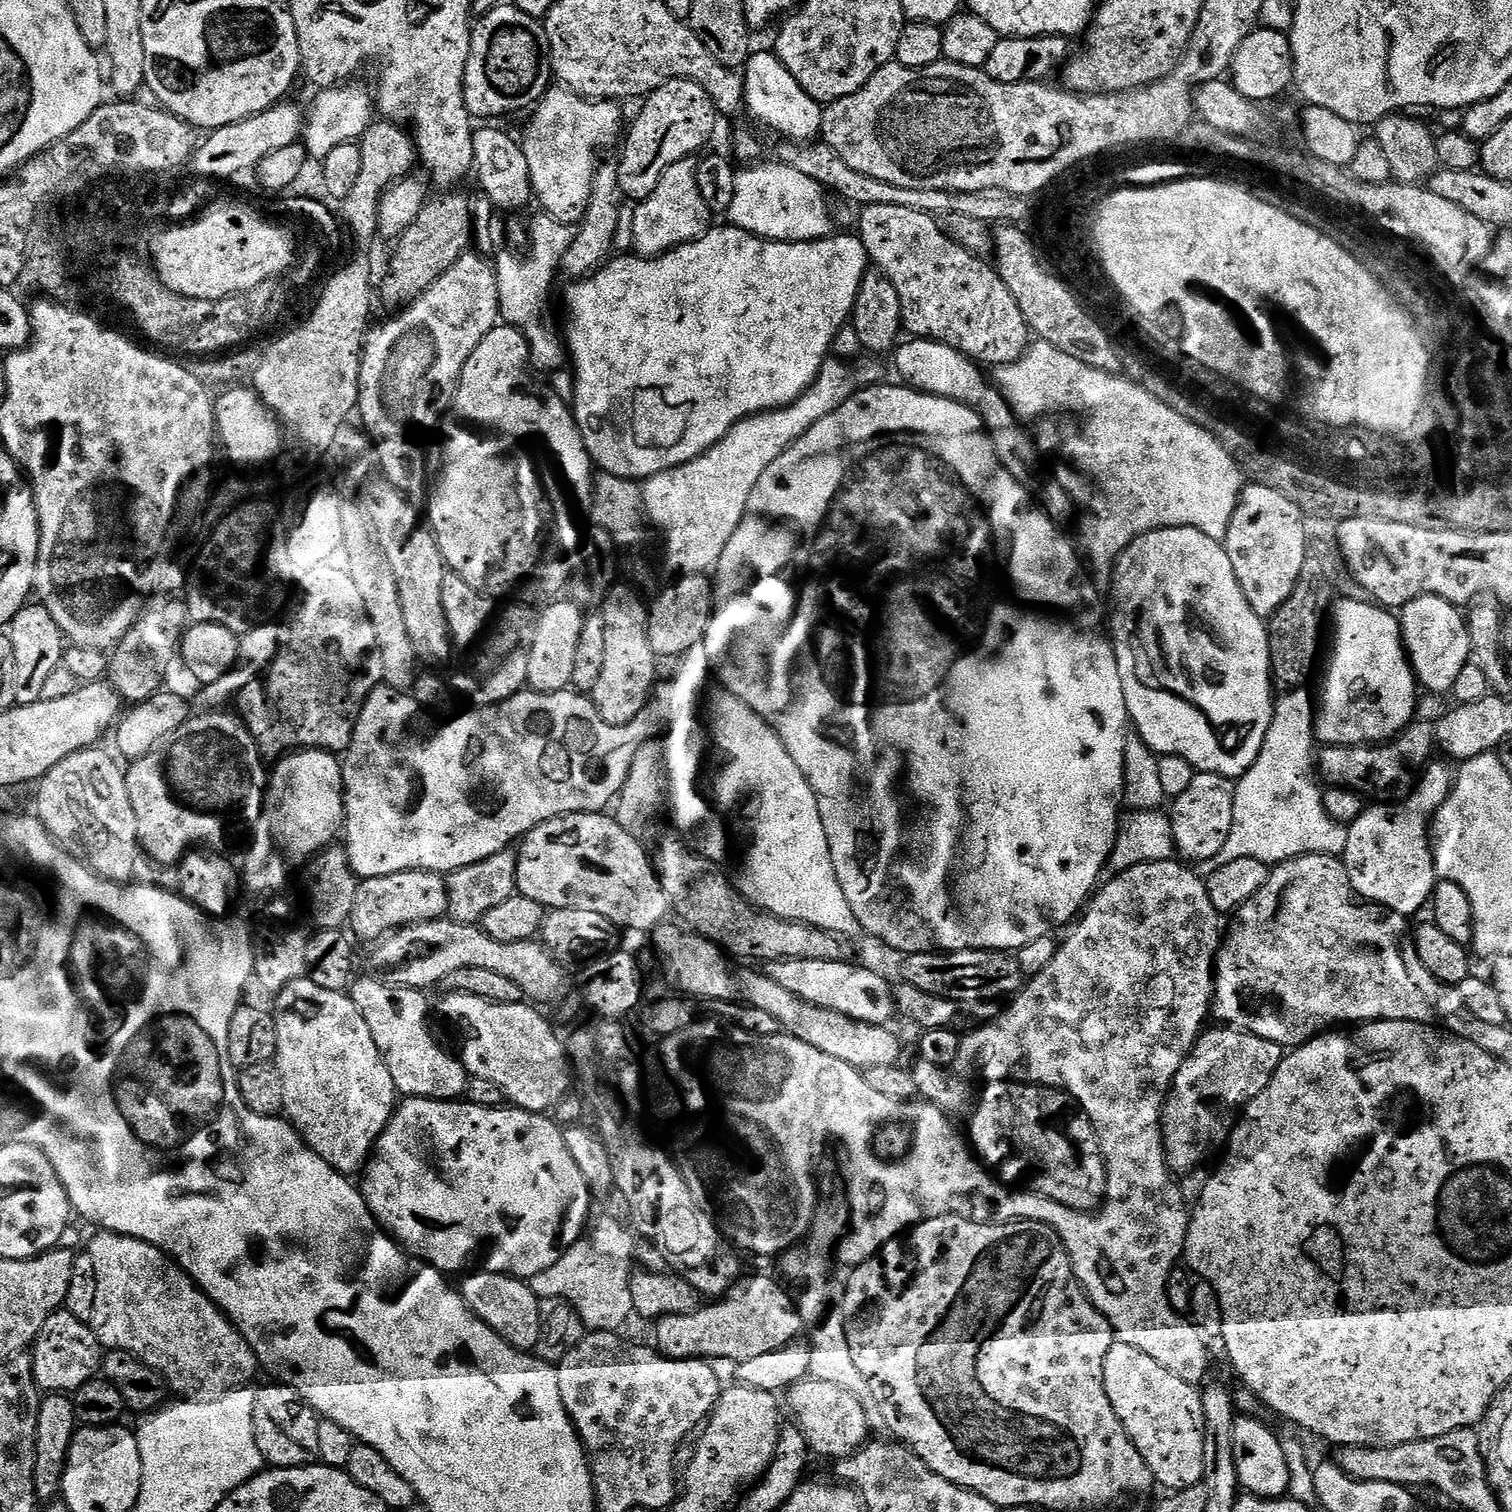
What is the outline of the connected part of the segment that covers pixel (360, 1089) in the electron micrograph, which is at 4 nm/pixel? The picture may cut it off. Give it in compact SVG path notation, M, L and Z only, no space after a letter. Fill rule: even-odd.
M301 978L286 985L275 997L275 1000L274 1015L276 1018L278 1046L276 1047L274 1063L278 1074L282 1074L282 1087L286 1097L283 1115L288 1123L300 1133L304 1143L314 1150L314 1154L321 1156L323 1160L330 1166L334 1166L334 1170L338 1170L343 1176L355 1177L355 1172L356 1175L363 1173L364 1165L367 1164L369 1156L372 1155L372 1149L376 1147L378 1138L384 1133L393 1112L396 1111L398 1093L394 1086L394 1078L390 1078L390 1070L386 1070L386 1062L374 1042L374 1034L370 1034L370 1026L366 1026L366 1018L362 1018L358 1006L354 1006L351 995L335 992L334 990L322 990L322 986L318 986L314 981Z

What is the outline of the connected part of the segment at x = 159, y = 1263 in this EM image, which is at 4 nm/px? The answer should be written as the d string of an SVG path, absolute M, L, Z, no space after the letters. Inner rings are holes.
M100 1230L95 1234L97 1236L89 1244L86 1244L86 1250L90 1254L90 1258L94 1258L94 1270L98 1282L98 1294L94 1298L94 1314L92 1315L91 1325L94 1334L105 1349L129 1352L130 1355L138 1357L146 1366L150 1366L155 1372L159 1372L164 1377L165 1384L175 1395L177 1392L177 1397L186 1400L217 1400L236 1388L243 1388L253 1383L252 1379L255 1378L256 1372L258 1373L258 1361L255 1354L252 1353L252 1345L244 1341L242 1334L232 1325L231 1320L224 1315L223 1310L201 1288L196 1287L196 1283L189 1278L188 1273L168 1253L163 1252L161 1248L155 1248L150 1242L123 1236L117 1232Z

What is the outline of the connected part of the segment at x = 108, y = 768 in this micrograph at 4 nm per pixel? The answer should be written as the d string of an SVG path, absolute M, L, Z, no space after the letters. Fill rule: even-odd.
M93 746L70 754L62 762L58 762L58 766L54 766L38 782L37 788L40 789L36 792L34 812L57 844L73 858L81 860L103 880L128 882L137 875L142 849L138 842L138 828L134 822L134 806L130 806L130 794L126 791L125 769L116 765L117 757L109 752L103 752L100 746Z

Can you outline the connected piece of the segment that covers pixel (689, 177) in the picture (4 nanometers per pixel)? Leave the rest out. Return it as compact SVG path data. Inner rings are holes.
M685 158L669 166L662 174L662 178L658 178L658 186L654 186L651 194L645 200L639 201L632 208L632 212L632 243L635 251L646 257L668 252L669 249L676 248L687 240L694 240L708 231L710 213L698 190L696 160Z

